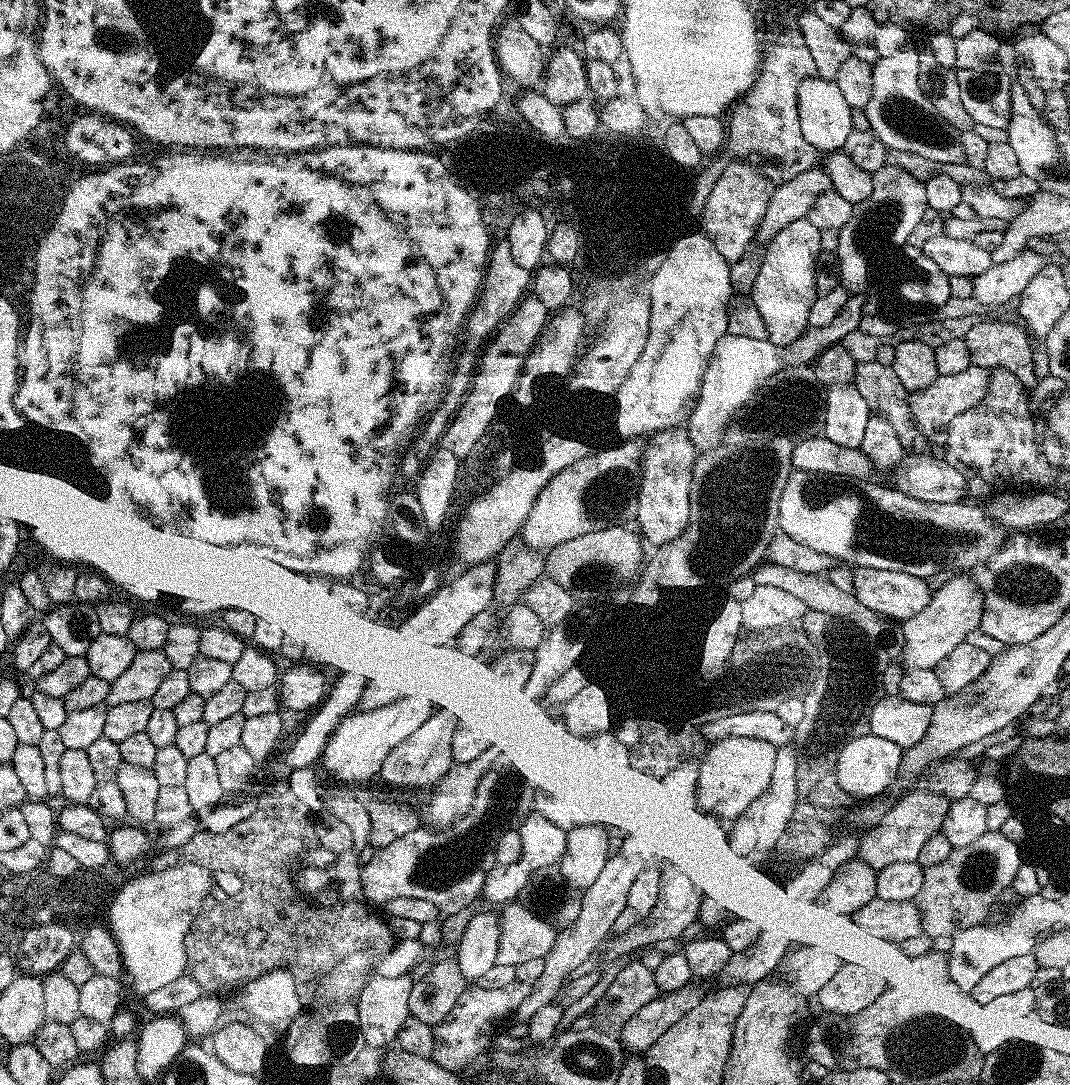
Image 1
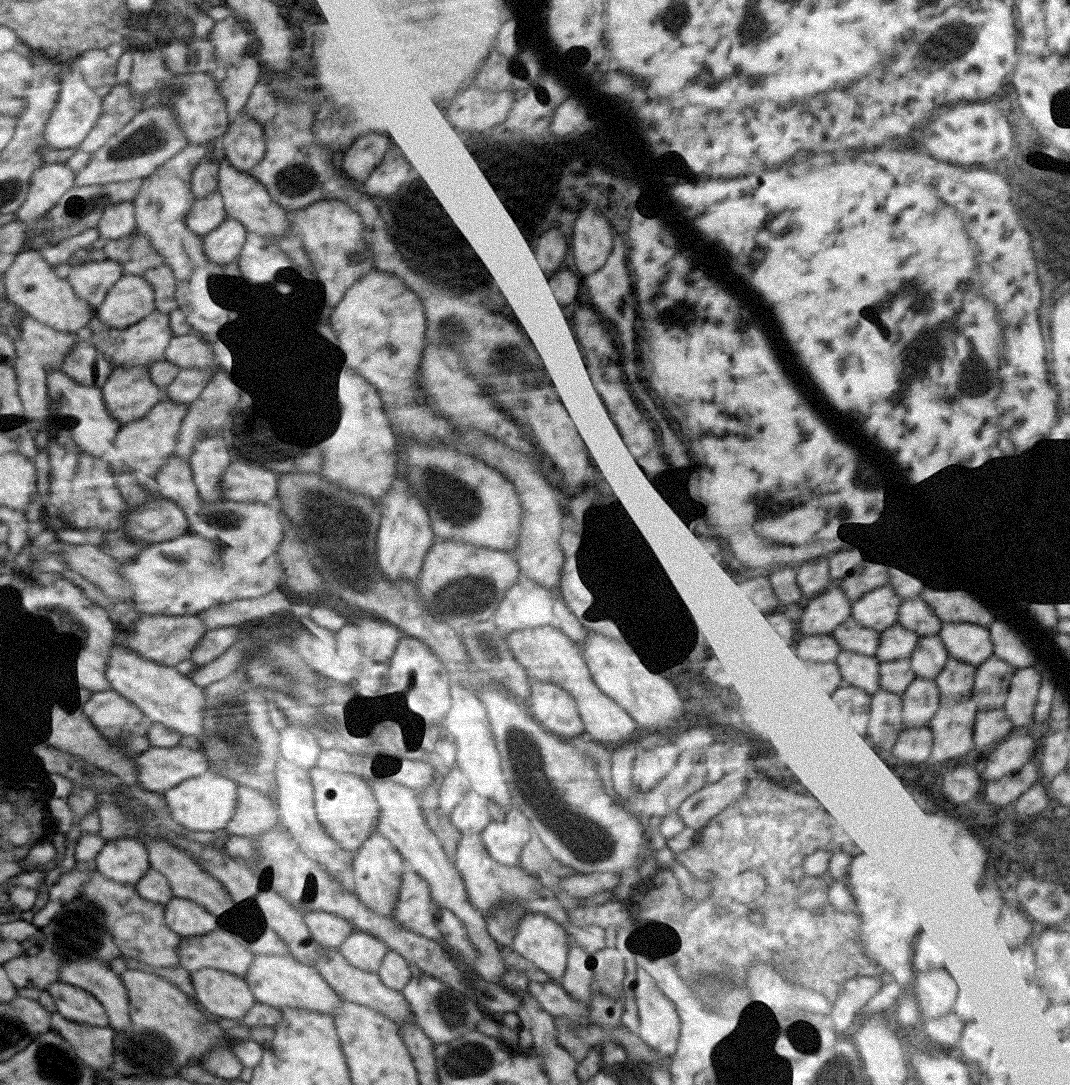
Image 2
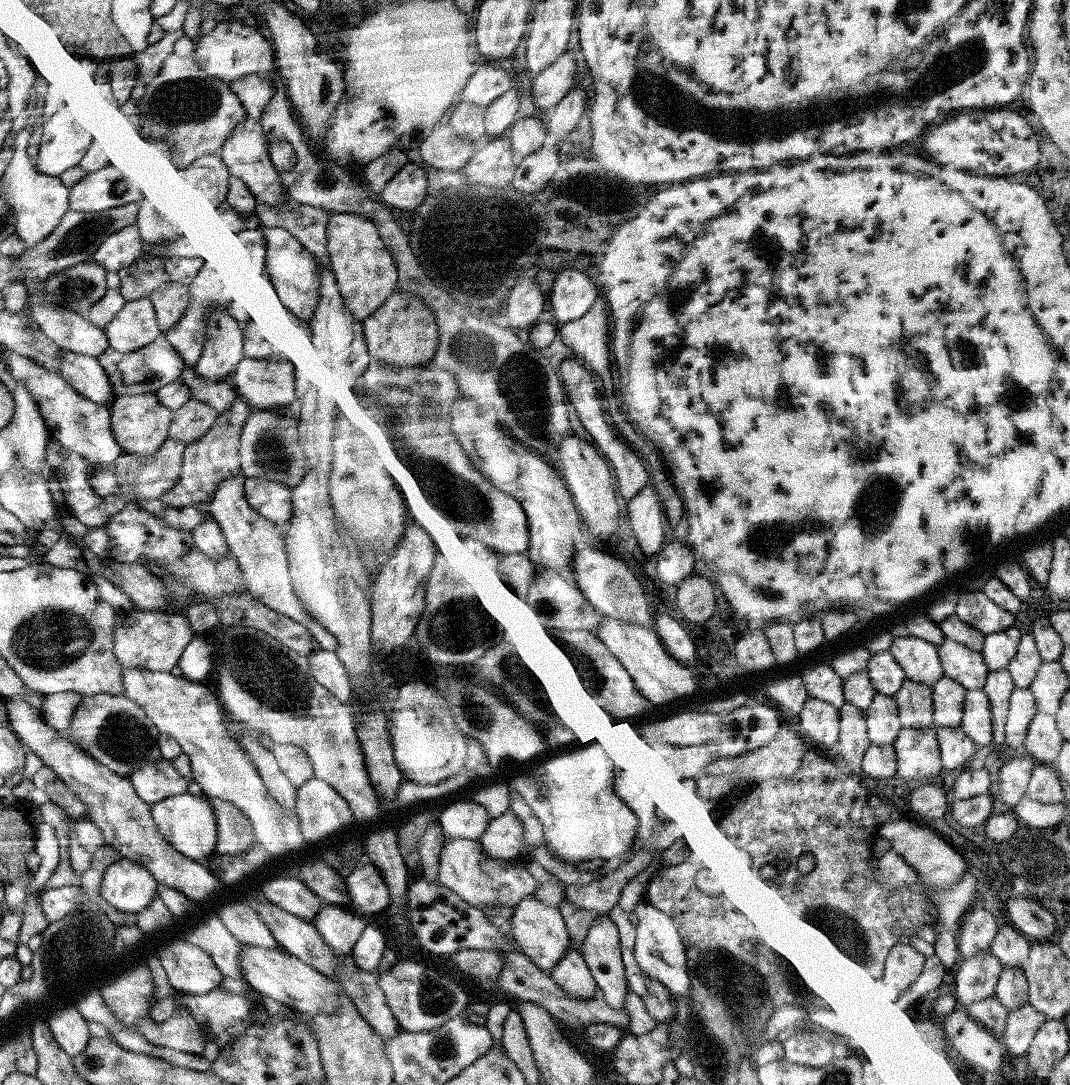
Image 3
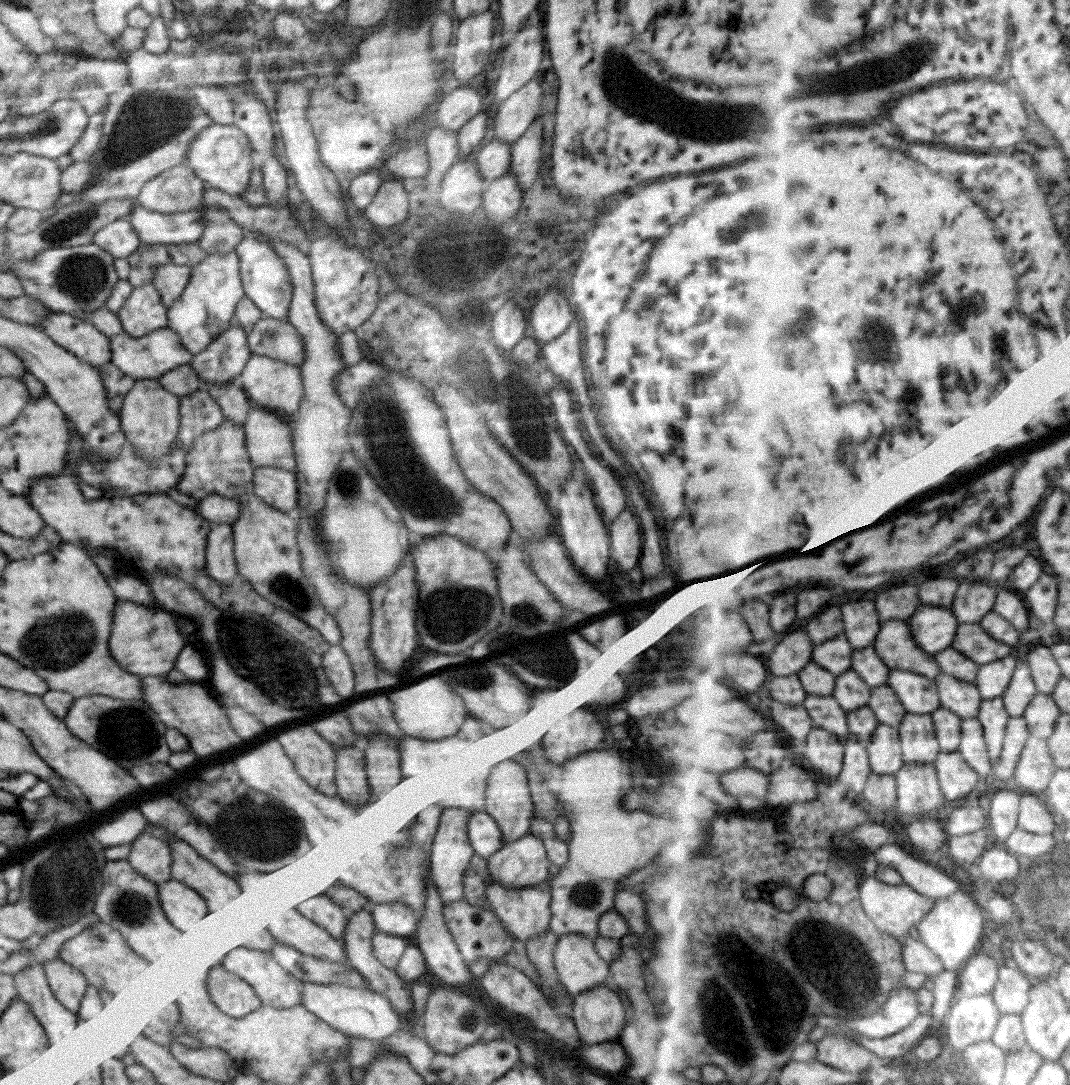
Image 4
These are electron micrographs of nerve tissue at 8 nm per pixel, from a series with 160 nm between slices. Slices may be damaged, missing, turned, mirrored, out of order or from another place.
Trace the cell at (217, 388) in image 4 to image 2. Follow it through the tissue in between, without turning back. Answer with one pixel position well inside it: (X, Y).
(186, 350)

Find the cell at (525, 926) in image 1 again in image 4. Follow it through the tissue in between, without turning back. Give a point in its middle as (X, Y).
(576, 960)

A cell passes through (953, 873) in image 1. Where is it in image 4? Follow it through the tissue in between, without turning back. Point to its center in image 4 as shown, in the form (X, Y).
(280, 1046)

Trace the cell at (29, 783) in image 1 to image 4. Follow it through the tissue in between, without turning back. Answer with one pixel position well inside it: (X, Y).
(1017, 731)

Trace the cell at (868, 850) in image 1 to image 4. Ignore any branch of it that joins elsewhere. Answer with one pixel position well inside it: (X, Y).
(224, 894)

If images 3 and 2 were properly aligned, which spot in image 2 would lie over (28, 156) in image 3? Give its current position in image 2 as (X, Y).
(22, 136)

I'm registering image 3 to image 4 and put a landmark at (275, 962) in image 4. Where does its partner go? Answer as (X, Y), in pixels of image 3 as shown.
(239, 937)

